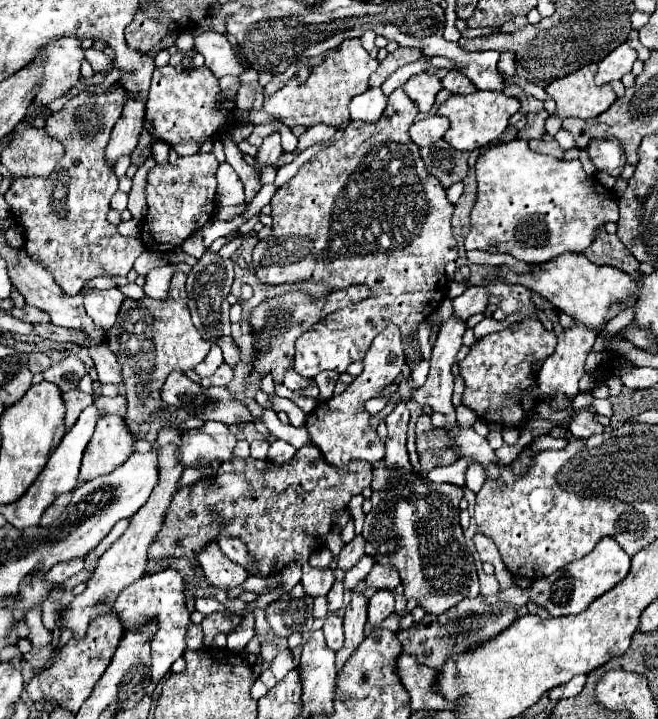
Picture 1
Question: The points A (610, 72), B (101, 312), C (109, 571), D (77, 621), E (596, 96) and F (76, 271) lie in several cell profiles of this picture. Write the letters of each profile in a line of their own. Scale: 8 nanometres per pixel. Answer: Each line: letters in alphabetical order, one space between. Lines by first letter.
A
B
C D
E
F

